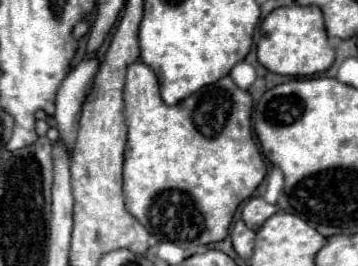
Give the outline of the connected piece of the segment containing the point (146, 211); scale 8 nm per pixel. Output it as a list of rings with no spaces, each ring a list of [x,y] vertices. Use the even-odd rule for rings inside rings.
[[[136,61],[126,75],[126,125],[128,143],[124,151],[124,199],[126,209],[148,229],[158,241],[174,241],[180,247],[198,247],[222,241],[228,235],[238,205],[248,199],[266,177],[266,163],[252,139],[252,97],[240,89],[230,75],[192,93],[178,105],[166,105],[158,91],[154,71]]]

